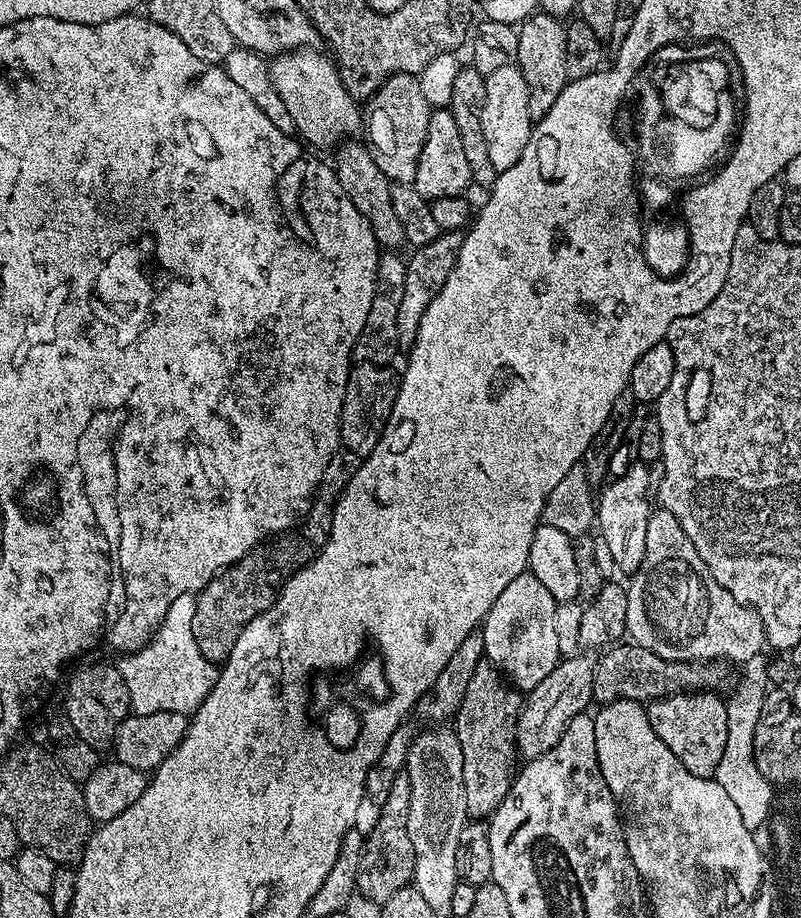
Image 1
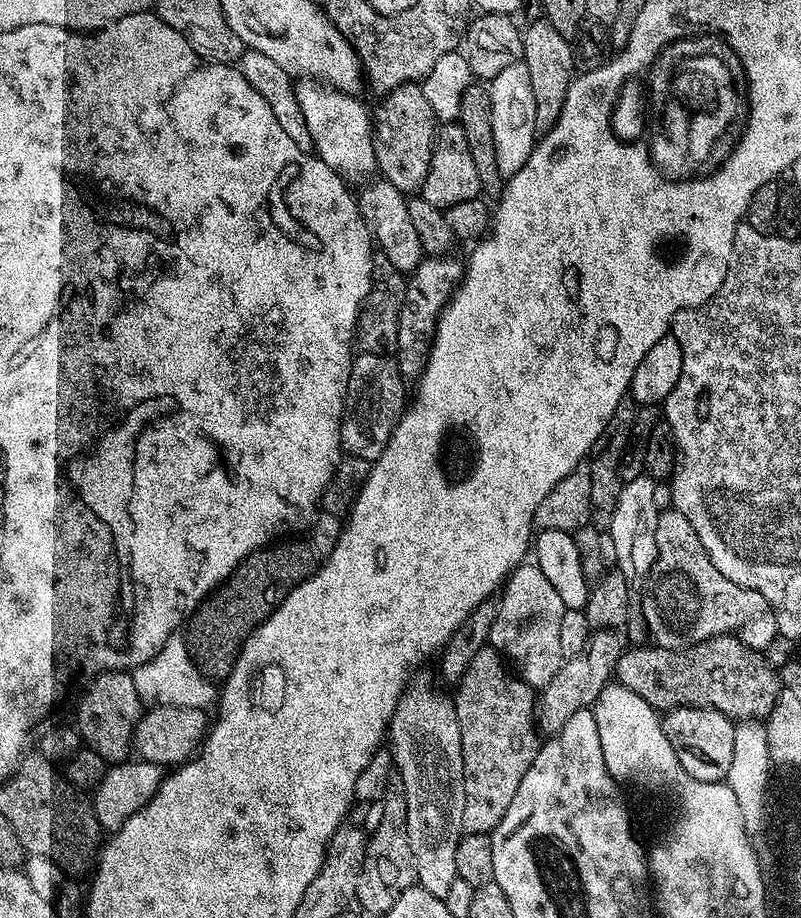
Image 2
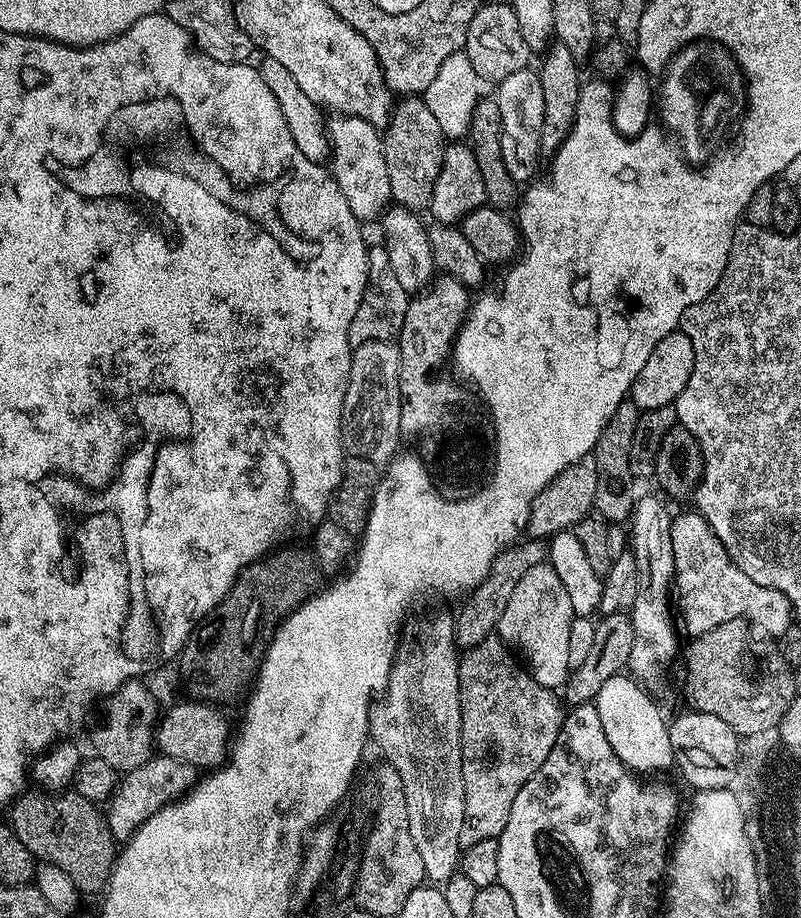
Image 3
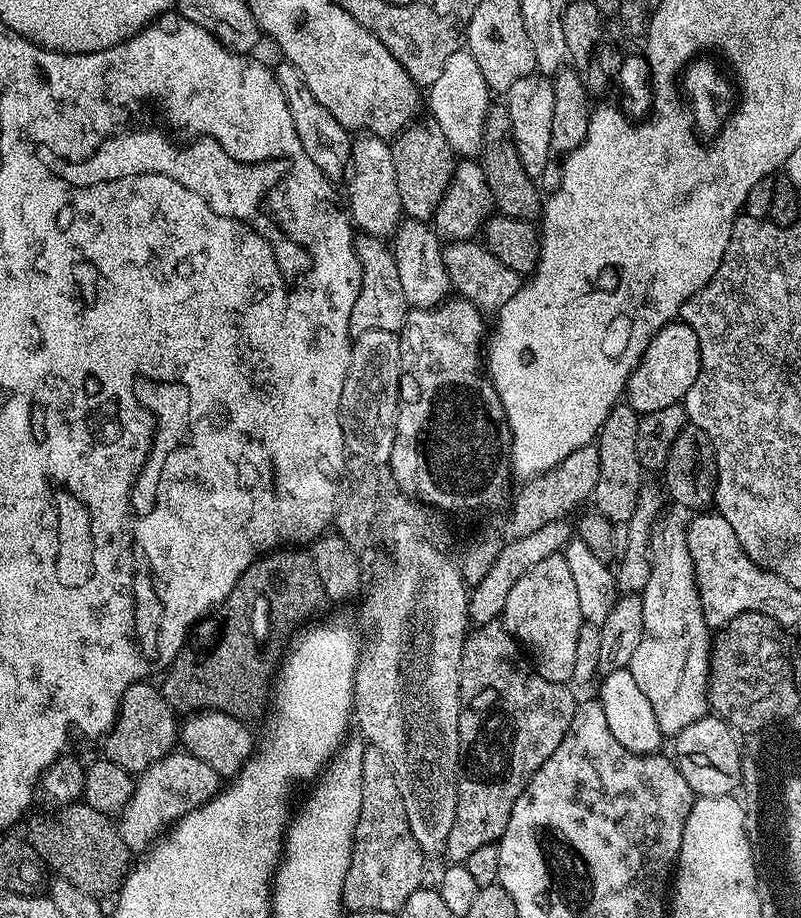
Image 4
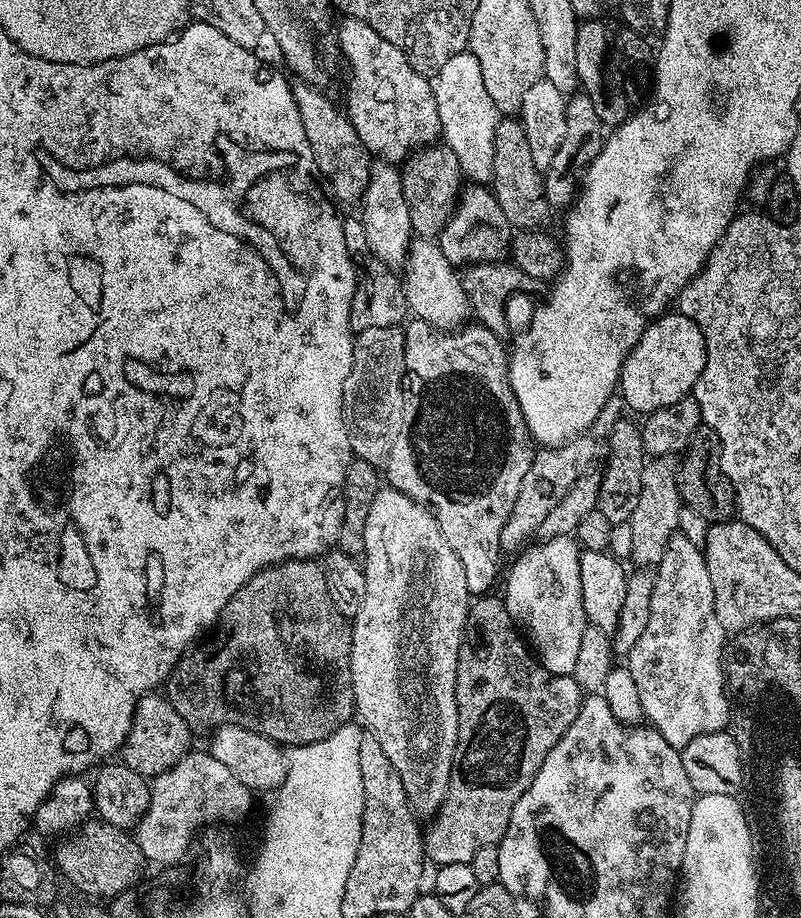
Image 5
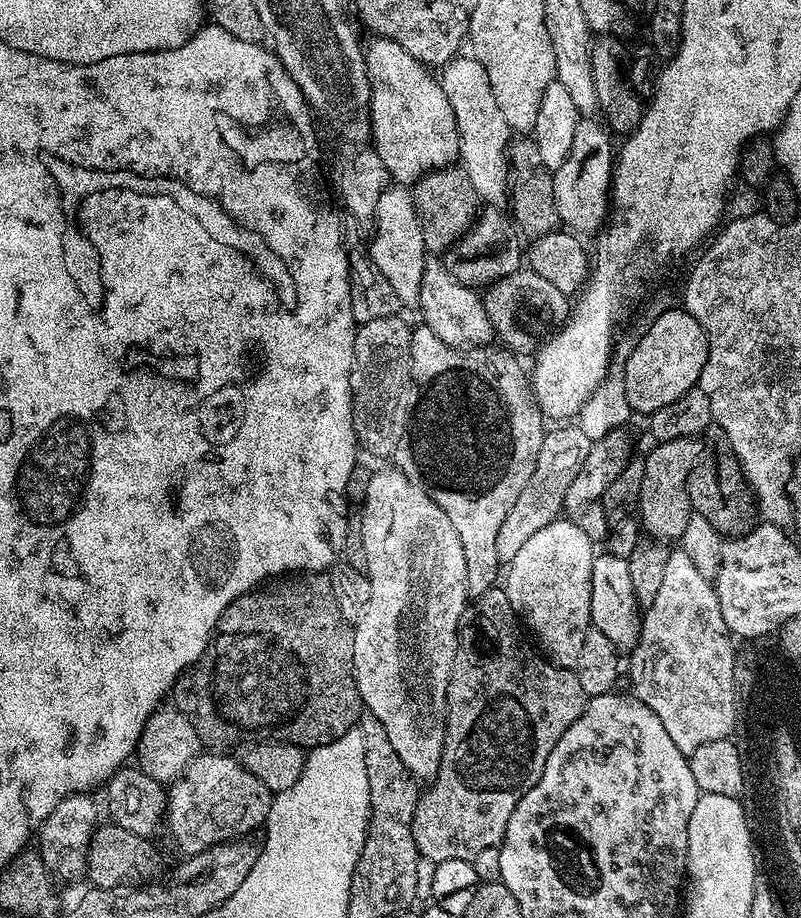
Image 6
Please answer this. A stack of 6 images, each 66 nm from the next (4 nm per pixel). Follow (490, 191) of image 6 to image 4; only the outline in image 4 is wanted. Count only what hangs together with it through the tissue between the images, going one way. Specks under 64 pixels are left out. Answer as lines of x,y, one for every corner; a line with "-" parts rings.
461,50
446,58
446,66
438,74
438,78
426,92
426,108
429,108
431,119
446,134
446,142
450,142
453,153
460,158
476,158
482,146
482,130
486,122
486,114
490,107
490,89
486,78
482,78
482,70
478,70
478,62
472,55

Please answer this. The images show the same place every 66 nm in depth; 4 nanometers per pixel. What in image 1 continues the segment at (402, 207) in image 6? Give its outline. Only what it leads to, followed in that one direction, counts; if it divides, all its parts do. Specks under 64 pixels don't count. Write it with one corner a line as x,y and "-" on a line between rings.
310,46
281,51
273,59
277,60
268,64
268,73
274,82
274,90
278,90
282,103
290,113
295,135
305,145
313,144
308,145
313,149
332,150
345,134
356,134
359,128
361,131
362,108
346,90
335,63
327,55
324,57
322,53
314,51

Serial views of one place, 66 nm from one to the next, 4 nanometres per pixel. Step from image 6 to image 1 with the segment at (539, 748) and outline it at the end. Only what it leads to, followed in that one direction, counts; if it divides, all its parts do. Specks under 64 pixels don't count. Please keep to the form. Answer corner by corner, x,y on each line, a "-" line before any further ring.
487,662
477,666
454,717
454,731
462,746
462,778
469,817
491,817
510,790
518,761
516,723
521,703
521,693
505,679
500,669

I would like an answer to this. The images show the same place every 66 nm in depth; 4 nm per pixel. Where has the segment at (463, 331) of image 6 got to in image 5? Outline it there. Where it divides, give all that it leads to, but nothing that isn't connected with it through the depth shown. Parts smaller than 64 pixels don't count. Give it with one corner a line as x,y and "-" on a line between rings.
416,238
408,247
408,258
402,268
402,283
408,311
415,319
424,320
435,328
455,330
469,323
472,308
462,290
461,273
442,254
439,243
432,238

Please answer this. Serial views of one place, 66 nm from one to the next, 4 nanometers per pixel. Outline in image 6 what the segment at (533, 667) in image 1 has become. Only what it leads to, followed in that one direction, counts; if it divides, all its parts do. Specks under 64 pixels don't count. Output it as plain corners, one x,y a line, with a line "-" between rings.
561,518
550,522
550,526
542,526
538,534
532,535
518,549
512,560
507,561
506,575
502,580
504,592
510,598
510,606
514,606
516,615
526,625
527,631
534,637
539,651
553,664
563,668
575,669
582,642
586,639
586,630
592,627
590,614
590,592
592,590
592,557
594,542
582,534
575,519

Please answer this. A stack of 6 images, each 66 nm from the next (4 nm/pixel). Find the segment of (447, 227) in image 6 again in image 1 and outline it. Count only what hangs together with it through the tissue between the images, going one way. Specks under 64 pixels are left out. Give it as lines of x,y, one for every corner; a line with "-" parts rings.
411,72
394,74
374,93
366,104
366,132
368,128
367,147
370,149
374,162
378,162
378,170
386,174
392,184
412,184
418,174
418,158
422,154
422,146
426,142
426,130
430,130
430,118
434,111
433,105
426,102
422,94
419,79

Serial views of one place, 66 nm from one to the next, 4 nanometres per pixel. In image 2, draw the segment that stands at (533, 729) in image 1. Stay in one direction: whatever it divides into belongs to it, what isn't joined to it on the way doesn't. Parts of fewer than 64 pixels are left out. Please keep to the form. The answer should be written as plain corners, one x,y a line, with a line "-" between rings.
599,629
590,637
587,647
577,655
565,659
558,674
541,689
537,701
537,727
541,733
552,736
566,724
571,714
595,705
601,690
609,683
616,669
617,660
624,651
621,636
613,629

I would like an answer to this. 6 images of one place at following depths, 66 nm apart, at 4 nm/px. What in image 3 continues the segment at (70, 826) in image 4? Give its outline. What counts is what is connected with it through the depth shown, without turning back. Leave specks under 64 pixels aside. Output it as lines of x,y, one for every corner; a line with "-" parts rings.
44,790
28,791
21,791
10,805
10,826
14,834
18,834
22,846
26,846
26,850
30,850
37,861
66,870
77,892
99,893
108,882
118,851
117,841
112,839
108,829
105,813
101,809
99,812
96,809
99,807
93,801
71,790
60,790
55,794

